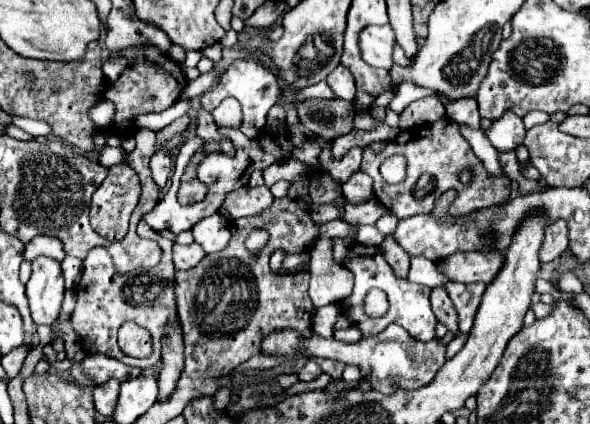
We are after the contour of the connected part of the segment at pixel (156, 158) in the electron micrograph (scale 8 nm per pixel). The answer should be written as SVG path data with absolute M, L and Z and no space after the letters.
M158 150L152 158L150 158L150 168L152 168L152 178L156 184L160 184L160 188L164 188L170 168L172 168L172 158L170 152L166 150Z

